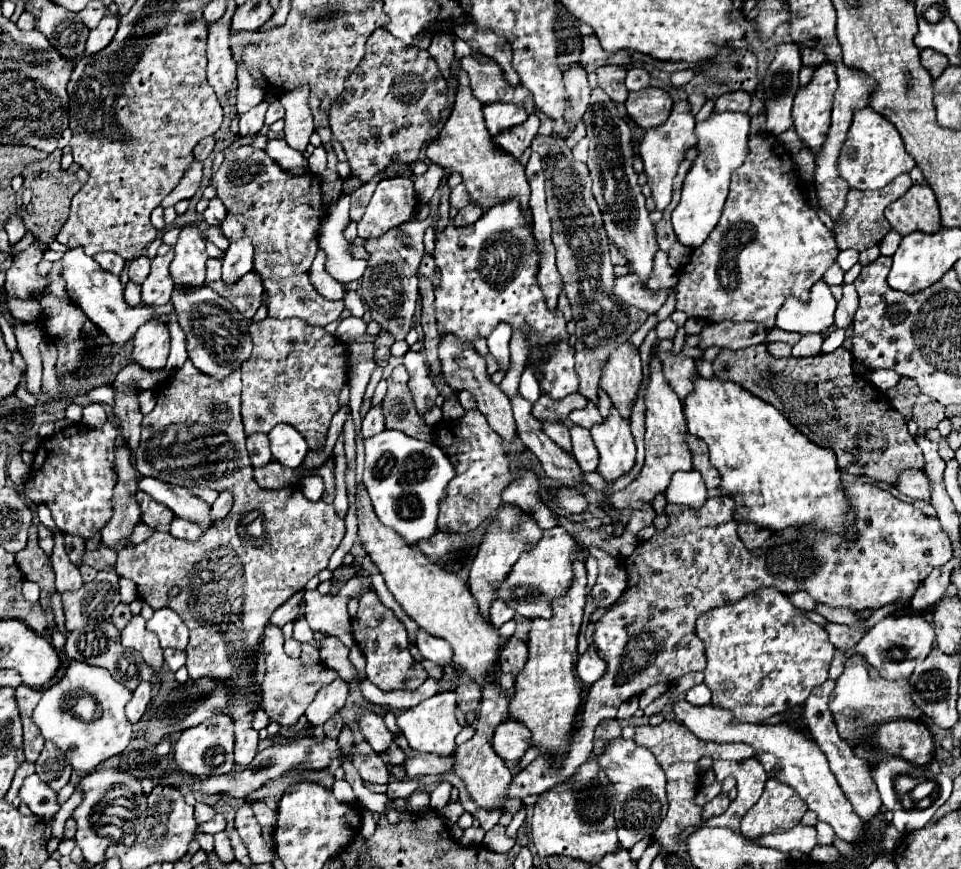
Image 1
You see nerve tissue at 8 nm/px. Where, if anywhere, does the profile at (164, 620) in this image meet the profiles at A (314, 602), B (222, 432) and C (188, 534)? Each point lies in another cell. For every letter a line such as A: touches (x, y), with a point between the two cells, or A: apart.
A: apart
B: touches (181, 619)
C: apart

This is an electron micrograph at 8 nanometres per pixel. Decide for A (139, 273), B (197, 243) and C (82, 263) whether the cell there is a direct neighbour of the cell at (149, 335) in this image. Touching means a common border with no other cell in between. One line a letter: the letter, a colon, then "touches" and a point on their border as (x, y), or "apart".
A: apart
B: apart
C: touches (143, 324)

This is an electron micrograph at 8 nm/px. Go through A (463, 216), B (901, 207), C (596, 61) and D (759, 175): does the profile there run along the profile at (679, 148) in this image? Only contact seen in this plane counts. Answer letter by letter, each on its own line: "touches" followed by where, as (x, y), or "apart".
A: apart
B: apart
C: apart
D: apart

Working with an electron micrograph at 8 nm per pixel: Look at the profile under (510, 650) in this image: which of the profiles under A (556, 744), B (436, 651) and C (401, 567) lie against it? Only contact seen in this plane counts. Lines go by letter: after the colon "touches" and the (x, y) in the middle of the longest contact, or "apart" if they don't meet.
A: touches (526, 660)
B: apart
C: touches (498, 660)

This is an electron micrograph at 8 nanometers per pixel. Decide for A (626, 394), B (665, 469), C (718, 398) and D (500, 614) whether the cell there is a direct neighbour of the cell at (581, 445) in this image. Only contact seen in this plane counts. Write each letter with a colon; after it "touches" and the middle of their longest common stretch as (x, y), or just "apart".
A: apart
B: apart
C: apart
D: apart

